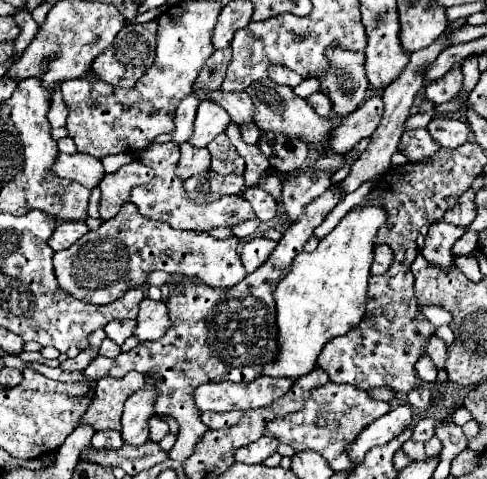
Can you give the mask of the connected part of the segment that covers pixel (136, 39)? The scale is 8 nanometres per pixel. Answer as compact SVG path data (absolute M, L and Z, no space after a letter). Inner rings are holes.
M150 20L146 24L128 24L124 26L118 36L114 38L112 46L108 46L102 54L96 56L92 62L92 70L100 74L106 82L120 88L134 88L134 84L140 80L140 76L152 66L154 62L154 50L156 50L156 20Z

